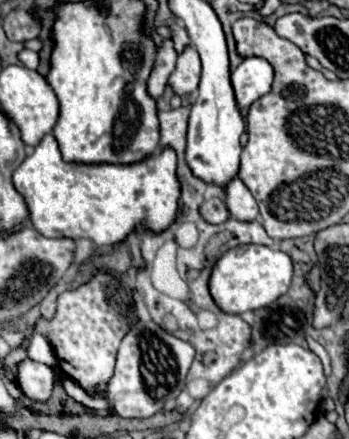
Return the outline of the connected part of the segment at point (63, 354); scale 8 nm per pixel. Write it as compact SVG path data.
M100 270L86 284L62 292L58 296L54 318L46 320L40 316L32 328L32 334L26 336L20 346L28 350L34 334L44 336L46 342L52 346L62 372L70 376L86 394L102 398L114 374L118 346L136 322L138 312L132 298L132 288L128 288L126 278L116 272Z

